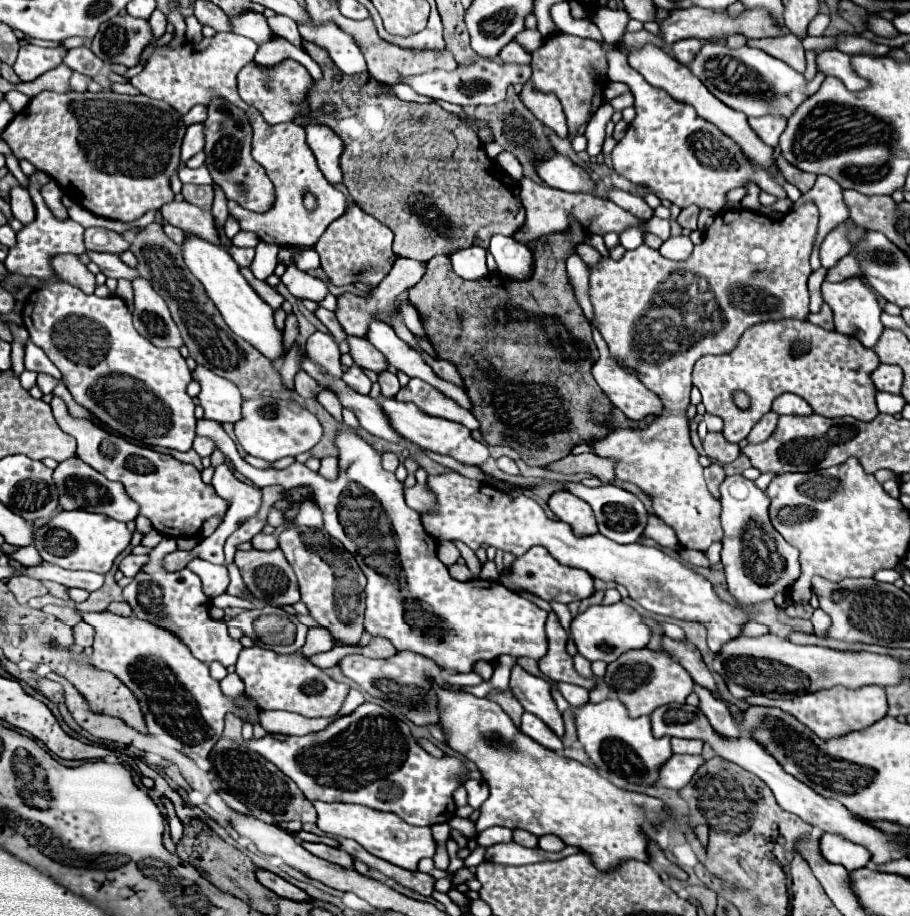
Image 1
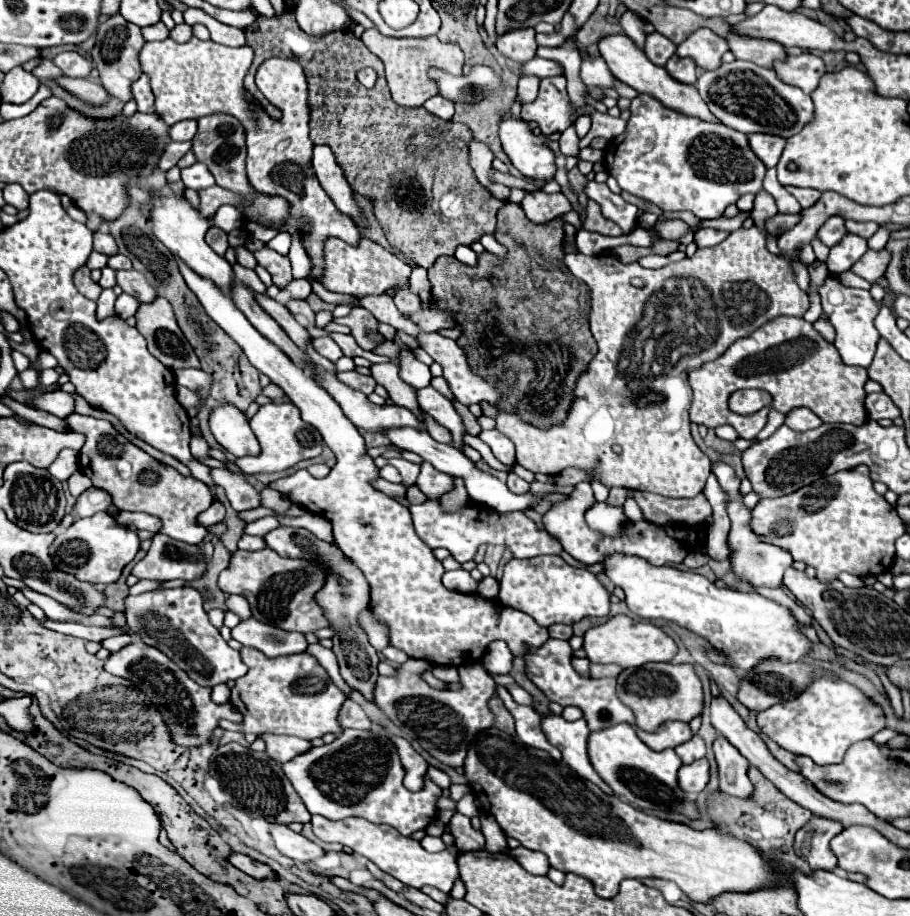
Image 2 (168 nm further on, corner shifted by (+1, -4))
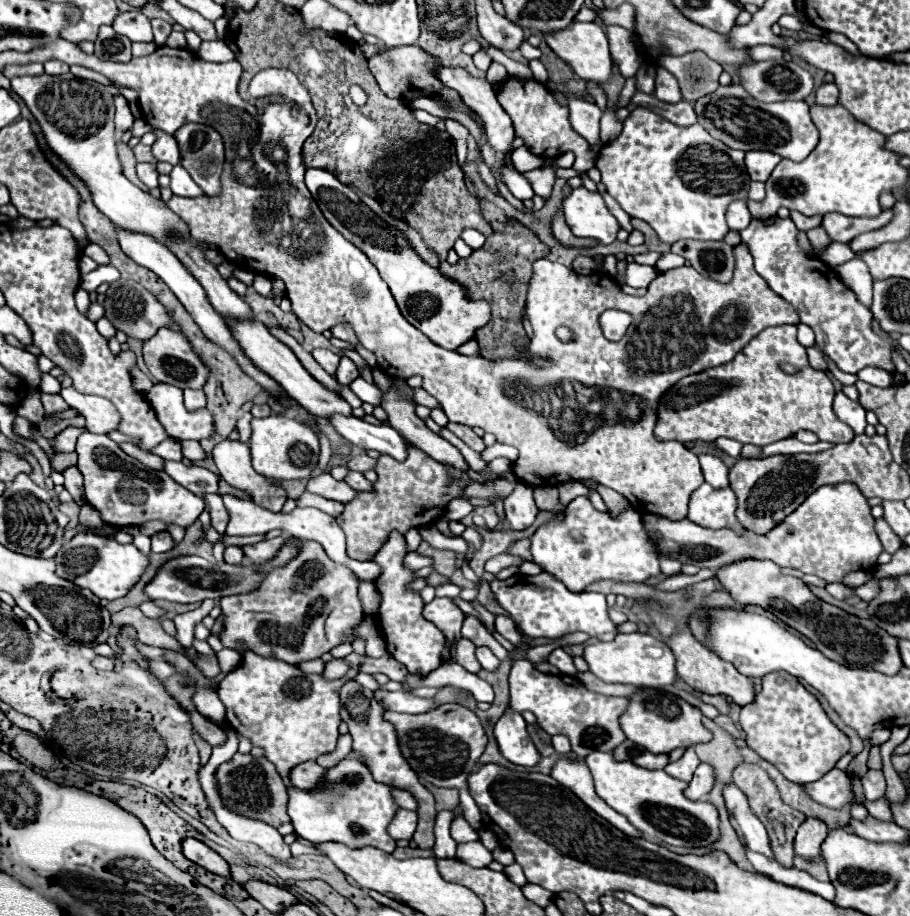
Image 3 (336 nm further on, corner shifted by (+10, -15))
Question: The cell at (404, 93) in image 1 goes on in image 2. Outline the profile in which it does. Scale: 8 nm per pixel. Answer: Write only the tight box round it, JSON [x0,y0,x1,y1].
[423,95,453,121]

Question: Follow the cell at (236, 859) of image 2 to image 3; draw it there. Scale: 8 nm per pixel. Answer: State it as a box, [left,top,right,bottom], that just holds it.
[182,838,230,876]

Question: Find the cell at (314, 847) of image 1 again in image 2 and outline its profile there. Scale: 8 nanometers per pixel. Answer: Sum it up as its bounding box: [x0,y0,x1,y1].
[271,825,325,861]

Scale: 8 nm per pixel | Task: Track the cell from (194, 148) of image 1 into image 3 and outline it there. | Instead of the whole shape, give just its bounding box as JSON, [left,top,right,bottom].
[136,164,158,188]

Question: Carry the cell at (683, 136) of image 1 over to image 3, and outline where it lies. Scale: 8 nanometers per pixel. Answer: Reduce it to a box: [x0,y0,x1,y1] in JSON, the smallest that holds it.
[596,106,750,244]

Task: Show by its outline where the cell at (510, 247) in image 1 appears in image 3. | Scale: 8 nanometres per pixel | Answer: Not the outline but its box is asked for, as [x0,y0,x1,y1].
[462,228,486,250]

